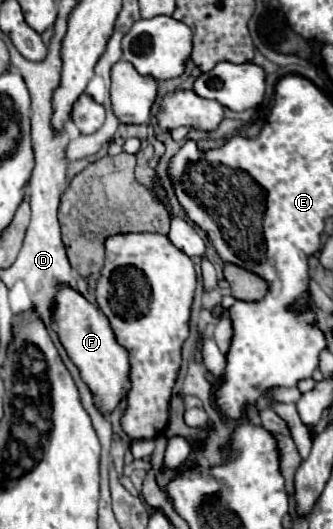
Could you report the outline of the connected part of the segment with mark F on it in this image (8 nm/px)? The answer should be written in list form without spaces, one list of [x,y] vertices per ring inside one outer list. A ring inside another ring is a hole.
[[[67,283],[57,285],[57,301],[53,305],[53,325],[51,329],[57,333],[61,345],[65,347],[69,359],[81,373],[83,383],[89,387],[93,395],[93,403],[99,413],[109,417],[119,401],[131,389],[129,381],[129,353],[123,349],[111,331],[107,317],[99,311],[97,305],[89,303],[79,291],[75,291]]]

